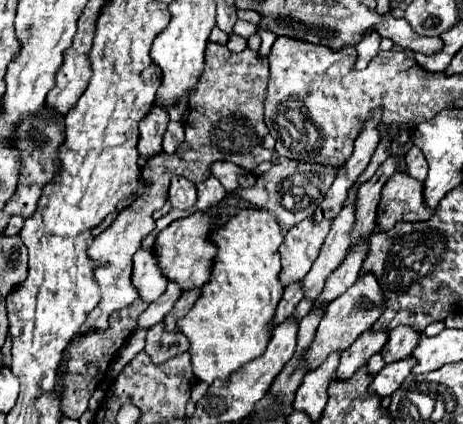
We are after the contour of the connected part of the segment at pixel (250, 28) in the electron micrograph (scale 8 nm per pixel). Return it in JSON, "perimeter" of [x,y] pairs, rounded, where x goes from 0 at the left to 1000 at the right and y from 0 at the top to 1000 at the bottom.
{"perimeter":[[[516,45],[503,64],[503,80],[512,80],[536,92],[542,83],[553,80],[555,71],[555,59]]]}

